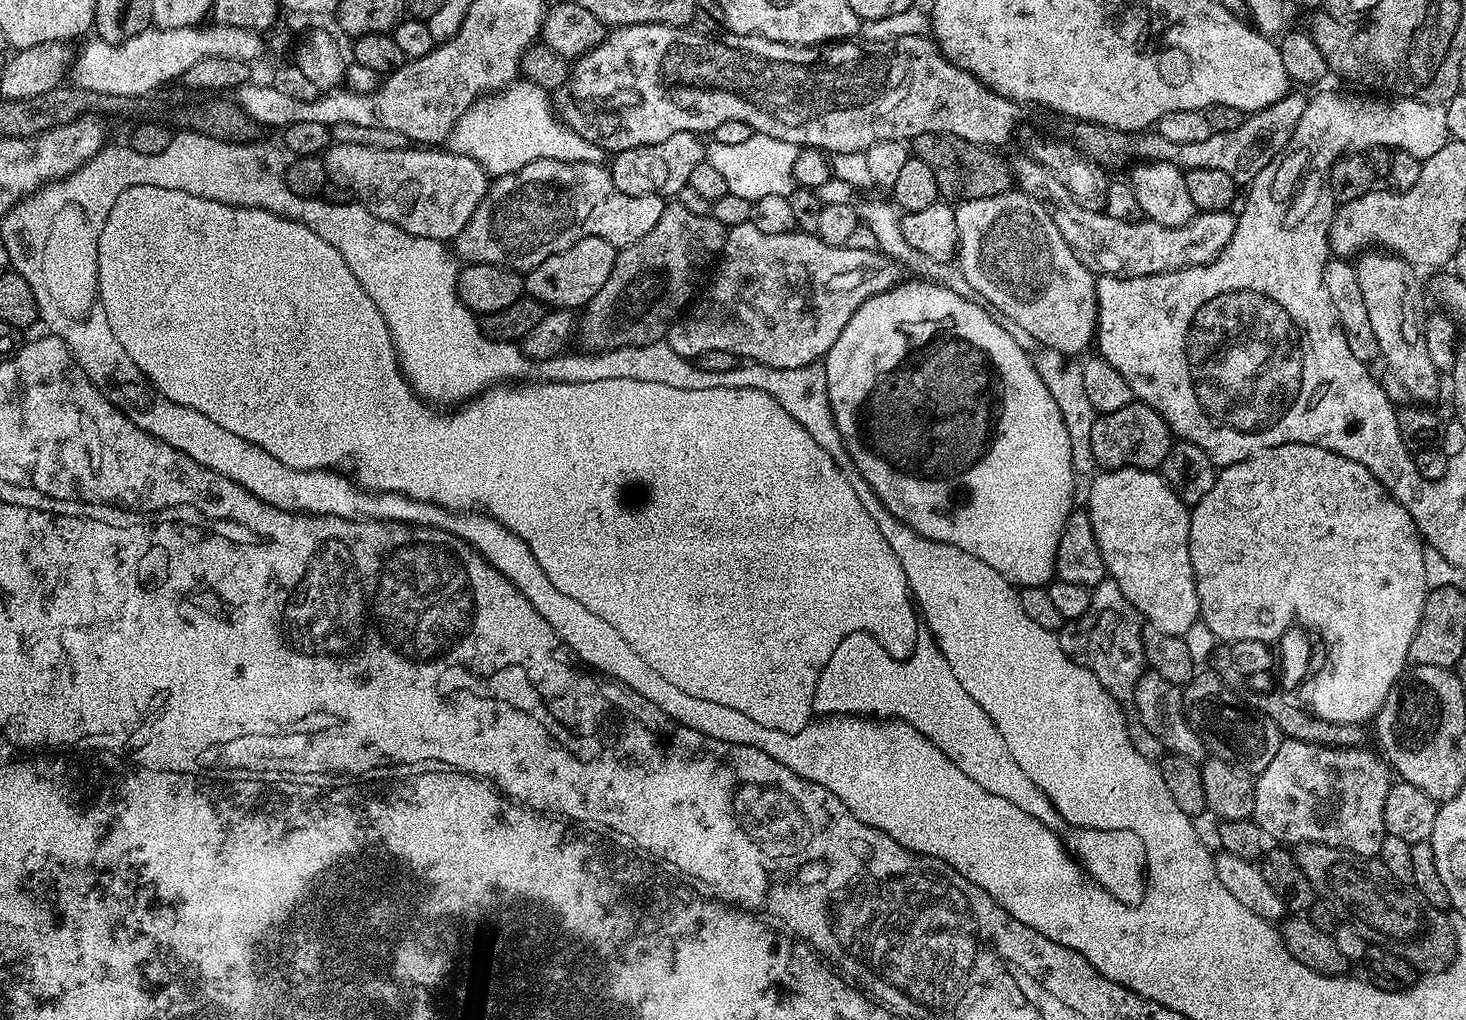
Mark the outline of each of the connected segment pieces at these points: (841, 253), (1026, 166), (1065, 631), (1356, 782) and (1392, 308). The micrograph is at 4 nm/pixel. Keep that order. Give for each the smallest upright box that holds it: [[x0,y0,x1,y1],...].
[[666,222,902,368],[1011,154,1236,276],[1059,578,1146,717],[1251,739,1394,857],[1354,250,1441,402]]

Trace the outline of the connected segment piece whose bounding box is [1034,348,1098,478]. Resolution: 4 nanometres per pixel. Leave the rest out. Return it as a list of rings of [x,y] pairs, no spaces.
[[[1040,348],[1037,353],[1034,356],[1034,363],[1038,370],[1038,378],[1042,378],[1046,390],[1050,390],[1050,398],[1054,398],[1062,414],[1062,422],[1066,422],[1066,434],[1070,434],[1072,471],[1080,478],[1088,475],[1091,477],[1097,471],[1098,465],[1094,458],[1094,450],[1090,450],[1090,430],[1094,430],[1098,413],[1094,410],[1094,406],[1090,406],[1090,397],[1084,389],[1081,361],[1049,348]]]

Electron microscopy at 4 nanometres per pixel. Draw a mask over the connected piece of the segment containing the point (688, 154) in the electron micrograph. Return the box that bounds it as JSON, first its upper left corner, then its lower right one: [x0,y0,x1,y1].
[610,132,706,198]

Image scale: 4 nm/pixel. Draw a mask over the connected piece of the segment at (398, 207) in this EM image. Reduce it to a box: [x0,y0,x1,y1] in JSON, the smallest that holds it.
[322,143,490,242]

